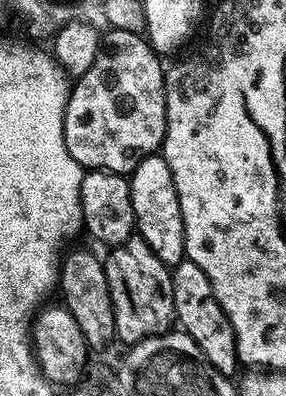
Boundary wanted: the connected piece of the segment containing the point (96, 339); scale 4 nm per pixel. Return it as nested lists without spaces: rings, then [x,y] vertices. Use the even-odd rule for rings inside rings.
[[[77,247],[74,251],[64,252],[59,263],[59,291],[63,298],[63,306],[75,317],[75,325],[79,325],[79,333],[83,333],[86,344],[90,348],[105,347],[114,342],[115,309],[111,301],[111,289],[107,285],[107,273],[102,256],[92,255],[89,251]]]

